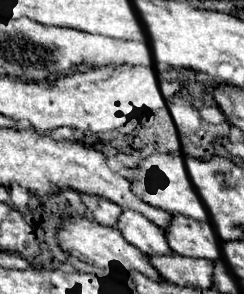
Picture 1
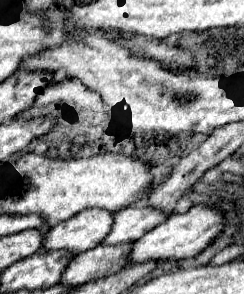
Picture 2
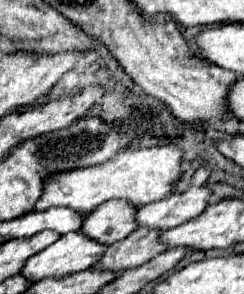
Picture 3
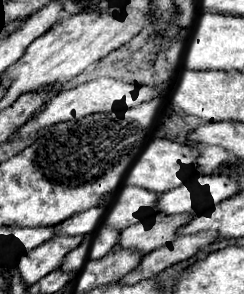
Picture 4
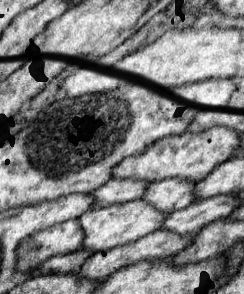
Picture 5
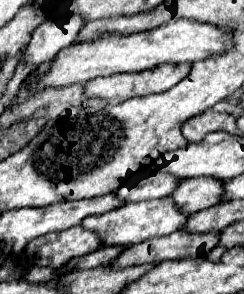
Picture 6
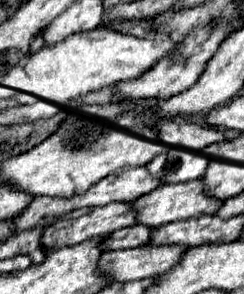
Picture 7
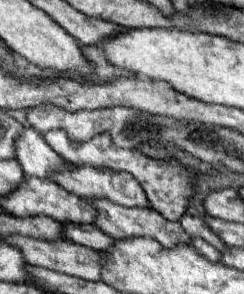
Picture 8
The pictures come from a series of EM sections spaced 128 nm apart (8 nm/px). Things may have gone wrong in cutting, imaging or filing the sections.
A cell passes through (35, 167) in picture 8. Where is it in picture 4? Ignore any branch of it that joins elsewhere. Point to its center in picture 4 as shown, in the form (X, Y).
(86, 223)

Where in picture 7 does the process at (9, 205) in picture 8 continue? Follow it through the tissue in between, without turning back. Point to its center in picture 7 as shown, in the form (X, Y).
(168, 204)

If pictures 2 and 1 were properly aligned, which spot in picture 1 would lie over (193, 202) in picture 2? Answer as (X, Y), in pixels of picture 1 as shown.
(56, 200)

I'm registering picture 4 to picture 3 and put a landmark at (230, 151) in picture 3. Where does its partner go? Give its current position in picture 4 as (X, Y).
(223, 149)

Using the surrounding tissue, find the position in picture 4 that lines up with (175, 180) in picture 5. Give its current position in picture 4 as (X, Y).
(162, 184)

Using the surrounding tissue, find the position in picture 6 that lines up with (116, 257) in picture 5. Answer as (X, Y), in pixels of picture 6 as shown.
(114, 266)

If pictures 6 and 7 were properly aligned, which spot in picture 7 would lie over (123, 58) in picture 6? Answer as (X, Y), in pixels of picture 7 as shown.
(119, 67)

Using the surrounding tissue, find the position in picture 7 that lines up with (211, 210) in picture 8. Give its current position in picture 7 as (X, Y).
(36, 200)

